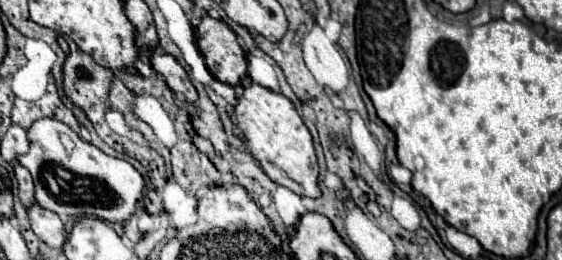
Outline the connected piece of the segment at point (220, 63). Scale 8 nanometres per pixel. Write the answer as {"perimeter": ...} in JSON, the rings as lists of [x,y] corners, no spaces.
{"perimeter":[[[203,16],[195,32],[207,70],[223,84],[239,84],[247,76],[247,60],[245,50],[237,44],[235,32],[211,16]]]}

